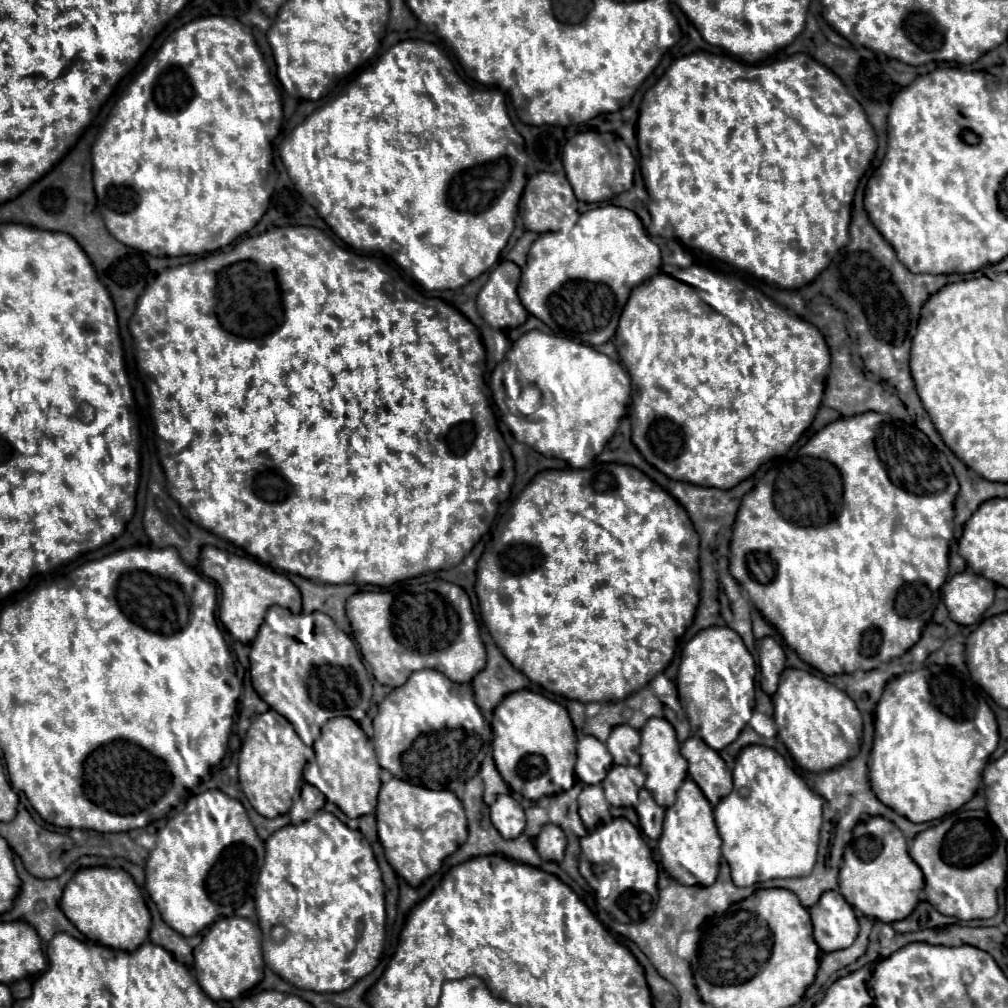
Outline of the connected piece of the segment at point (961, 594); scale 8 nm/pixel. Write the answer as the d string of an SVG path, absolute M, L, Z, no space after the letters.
M974 572L954 574L942 588L950 618L962 626L978 624L994 602L996 584Z

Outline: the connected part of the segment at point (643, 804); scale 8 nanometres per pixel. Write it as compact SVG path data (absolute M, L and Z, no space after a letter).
M642 788L640 790L640 804L636 806L638 818L640 818L640 828L648 838L658 838L662 832L662 822L664 822L664 808L658 806L652 798L652 794Z

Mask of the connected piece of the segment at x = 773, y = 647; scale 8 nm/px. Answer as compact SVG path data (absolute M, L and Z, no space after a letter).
M764 638L760 640L758 660L760 660L760 676L762 676L760 686L766 694L772 696L778 688L780 672L784 670L784 660L786 660L784 650L774 638Z

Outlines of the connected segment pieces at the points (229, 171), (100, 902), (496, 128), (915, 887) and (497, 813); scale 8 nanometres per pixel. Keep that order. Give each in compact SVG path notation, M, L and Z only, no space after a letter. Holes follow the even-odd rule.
M211 15L205 18L196 18L188 22L186 26L178 28L176 32L170 34L166 44L163 44L158 50L158 54L144 68L144 72L132 82L132 86L126 88L122 98L112 108L108 122L106 122L104 130L100 132L96 144L92 146L93 185L96 190L96 198L98 198L98 210L104 216L108 232L118 242L122 242L130 248L148 252L152 256L204 254L204 252L214 252L222 246L228 246L240 234L252 230L258 224L258 220L264 216L266 208L269 207L275 190L271 187L273 185L269 184L270 177L268 176L268 172L273 169L271 144L281 131L282 118L283 109L278 86L276 86L274 78L270 76L264 57L260 54L256 42L254 42L252 30L248 26L244 26L242 22L236 18L230 18L230 16Z
M108 866L82 868L66 884L60 906L66 914L66 918L86 938L90 938L94 942L100 942L108 948L132 952L142 942L148 940L150 912L144 904L142 892L136 886L134 878L122 868L108 868Z
M406 40L392 46L378 64L360 72L344 92L334 98L328 106L320 108L312 116L308 116L294 132L284 140L280 154L284 166L296 184L296 190L302 198L316 208L320 218L334 230L334 234L354 250L360 252L382 252L396 260L396 264L412 274L412 278L427 291L456 290L470 280L478 278L482 272L492 268L500 260L500 254L514 230L514 214L518 208L518 200L526 186L526 164L528 154L524 149L524 140L512 126L504 94L498 90L474 90L454 68L452 60L434 44L424 40ZM392 246L398 246L394 252Z
M874 816L854 828L854 838L844 850L844 866L840 868L840 894L848 904L858 908L864 916L882 922L896 922L910 916L920 902L924 876L918 864L908 854L904 834L886 818Z
M502 794L496 798L496 802L490 806L490 816L492 824L504 838L518 838L524 832L524 810L510 794Z

